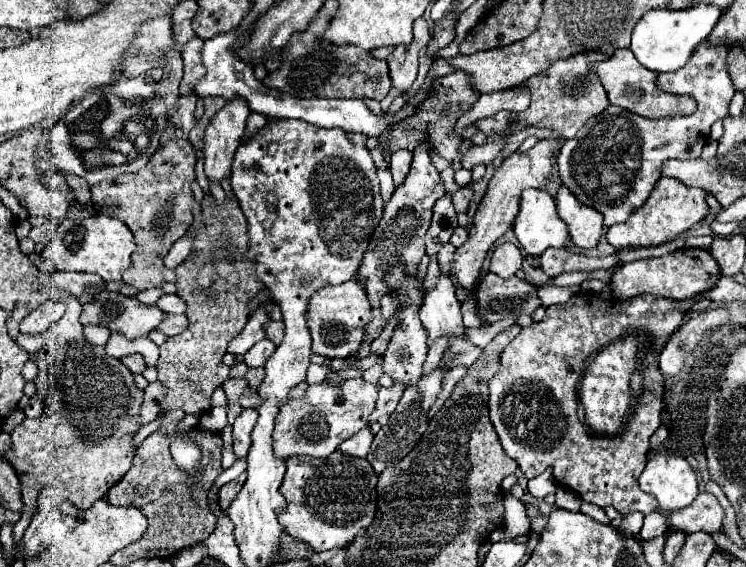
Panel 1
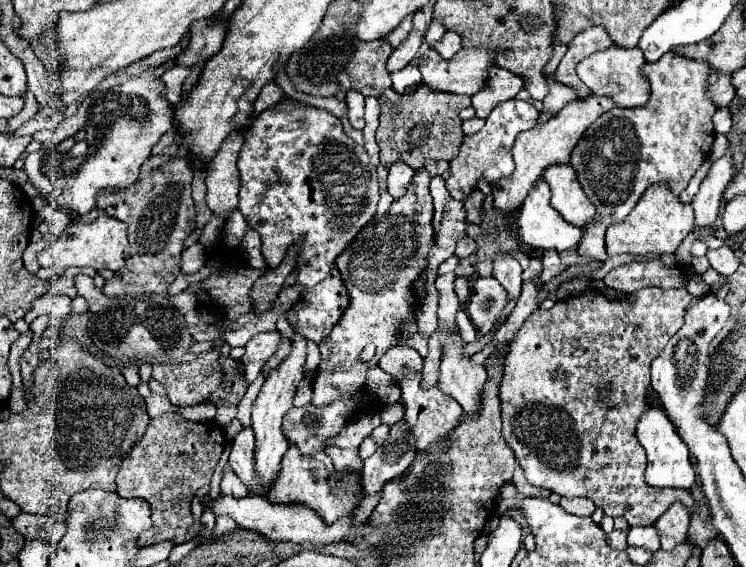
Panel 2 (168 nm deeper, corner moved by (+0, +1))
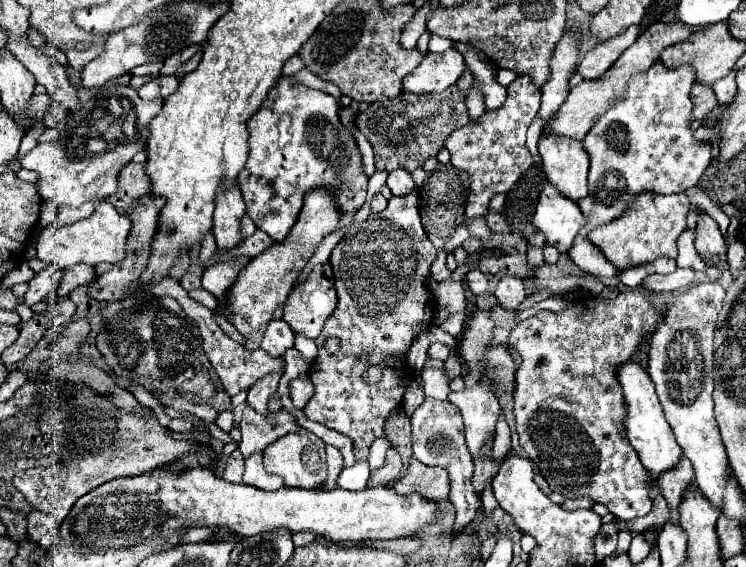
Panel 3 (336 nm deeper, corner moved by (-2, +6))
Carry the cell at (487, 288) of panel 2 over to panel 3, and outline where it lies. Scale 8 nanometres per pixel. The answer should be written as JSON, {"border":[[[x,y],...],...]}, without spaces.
{"border":[[[472,268],[466,276],[464,276],[468,288],[474,292],[474,294],[488,294],[488,278],[478,270],[478,268]]]}

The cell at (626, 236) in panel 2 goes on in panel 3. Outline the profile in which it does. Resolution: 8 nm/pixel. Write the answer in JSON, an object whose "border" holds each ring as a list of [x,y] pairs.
{"border":[[[652,192],[640,194],[634,198],[634,202],[628,206],[626,214],[622,214],[618,220],[610,222],[608,226],[600,226],[592,230],[586,238],[600,248],[600,252],[616,266],[638,266],[646,262],[654,262],[660,256],[676,260],[676,240],[686,230],[686,214],[688,214],[690,202],[686,194],[672,194],[672,196],[658,196]]]}

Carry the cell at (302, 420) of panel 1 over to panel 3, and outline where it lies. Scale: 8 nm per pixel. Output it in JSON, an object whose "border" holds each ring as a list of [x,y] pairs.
{"border":[[[246,406],[240,422],[241,440],[238,448],[242,450],[244,458],[248,458],[256,452],[264,451],[270,442],[294,430],[298,430],[298,424],[288,412],[280,410],[278,414],[264,416]]]}

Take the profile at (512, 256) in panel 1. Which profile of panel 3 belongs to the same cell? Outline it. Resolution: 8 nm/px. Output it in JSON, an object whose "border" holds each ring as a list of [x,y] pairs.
{"border":[[[506,276],[500,280],[494,296],[498,298],[498,304],[508,310],[508,312],[514,312],[522,306],[522,302],[526,300],[526,292],[524,292],[524,284],[520,278],[514,278],[514,276]]]}

